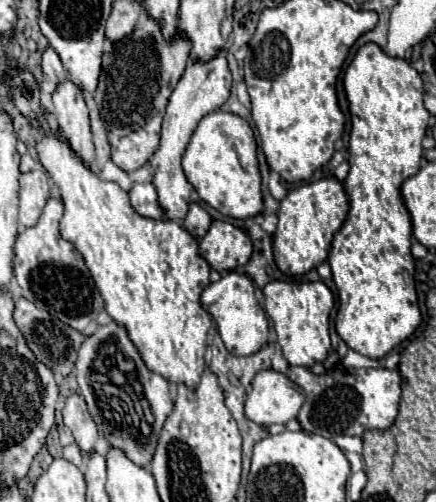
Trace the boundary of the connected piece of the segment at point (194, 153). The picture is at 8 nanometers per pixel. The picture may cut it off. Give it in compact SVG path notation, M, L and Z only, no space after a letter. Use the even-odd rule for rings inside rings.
M209 112L195 128L183 154L183 172L201 200L231 218L253 218L263 210L257 144L251 126L237 114Z

